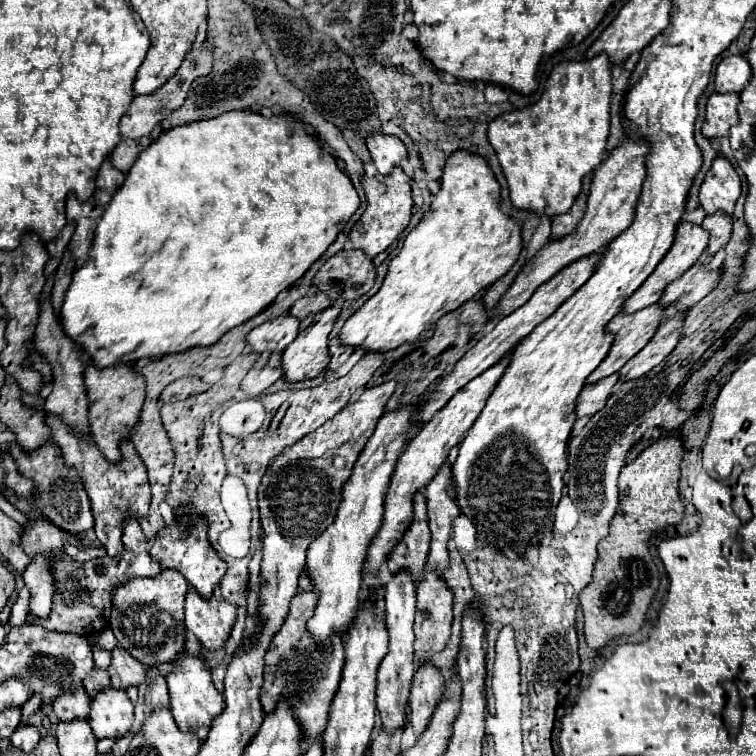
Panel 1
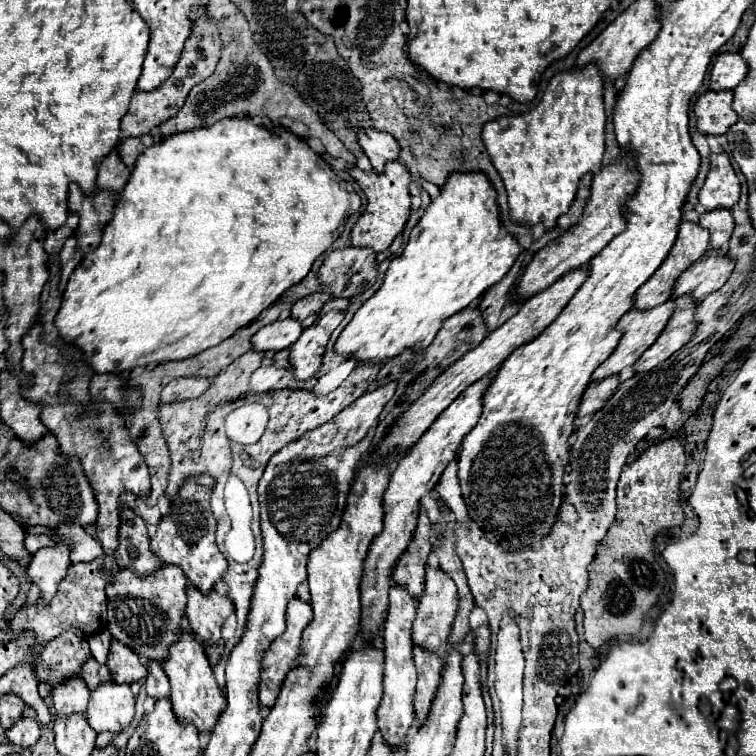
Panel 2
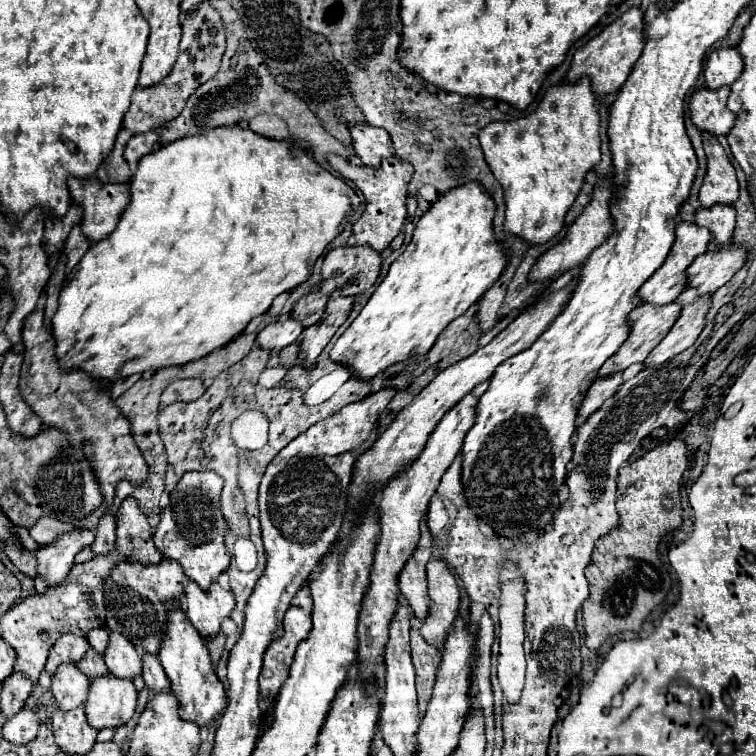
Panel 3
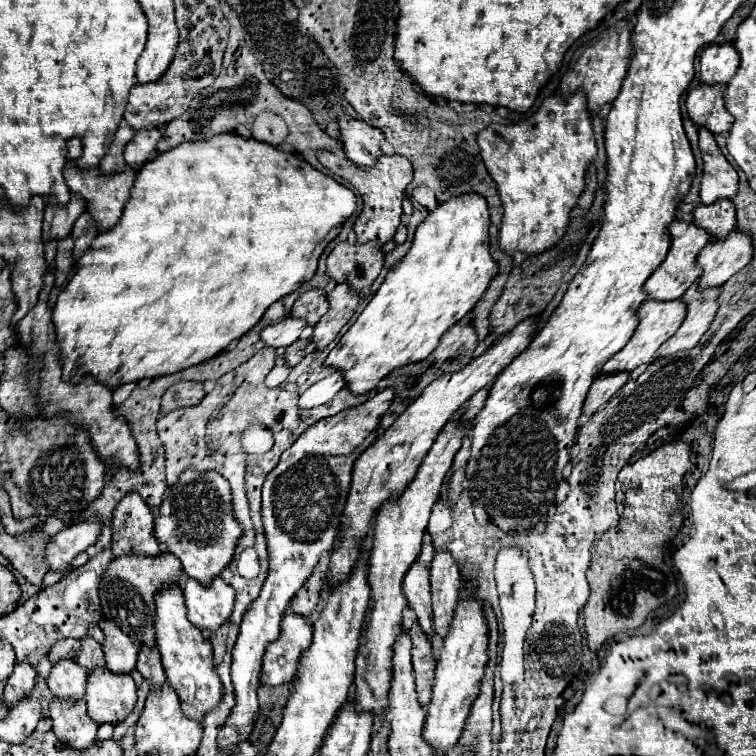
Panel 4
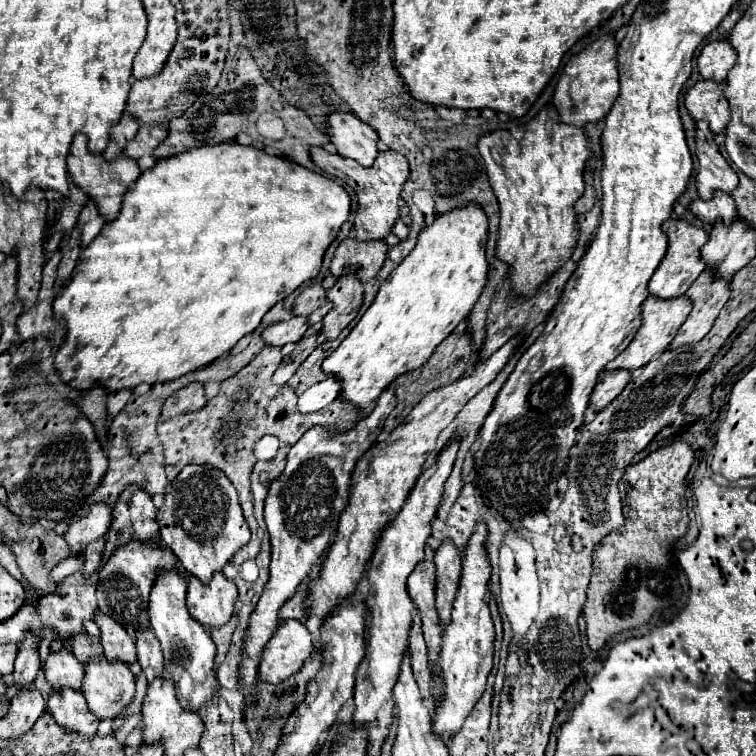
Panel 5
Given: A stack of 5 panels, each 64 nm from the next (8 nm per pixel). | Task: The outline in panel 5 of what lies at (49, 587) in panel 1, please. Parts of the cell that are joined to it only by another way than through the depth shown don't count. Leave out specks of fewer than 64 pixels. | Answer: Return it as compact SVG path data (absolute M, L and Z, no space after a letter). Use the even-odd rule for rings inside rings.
M104 502L92 504L90 512L84 518L70 524L64 538L68 540L68 544L72 544L72 548L76 548L76 552L82 552L98 536L104 536L110 524L112 524L112 508Z

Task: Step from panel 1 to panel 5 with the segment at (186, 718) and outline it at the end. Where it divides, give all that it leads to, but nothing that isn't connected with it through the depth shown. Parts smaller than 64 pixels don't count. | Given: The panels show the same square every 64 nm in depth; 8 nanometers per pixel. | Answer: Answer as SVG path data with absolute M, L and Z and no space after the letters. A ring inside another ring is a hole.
M164 568L158 572L150 592L148 614L150 614L150 624L162 644L166 674L176 684L176 694L180 704L190 712L202 710L202 706L214 696L214 690L218 686L214 674L216 644L210 638L210 632L206 632L204 626L196 622L186 610L186 578L180 568L170 568L170 570Z

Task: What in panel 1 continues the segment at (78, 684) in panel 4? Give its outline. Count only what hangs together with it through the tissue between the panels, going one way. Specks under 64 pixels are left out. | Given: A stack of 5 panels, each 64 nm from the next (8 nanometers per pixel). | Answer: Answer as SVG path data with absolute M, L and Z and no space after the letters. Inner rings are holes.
M76 686L72 690L66 690L66 692L60 692L60 696L54 698L52 702L54 706L54 712L60 720L74 720L74 718L80 718L80 720L86 720L88 718L88 712L90 712L90 696L86 694L84 686Z

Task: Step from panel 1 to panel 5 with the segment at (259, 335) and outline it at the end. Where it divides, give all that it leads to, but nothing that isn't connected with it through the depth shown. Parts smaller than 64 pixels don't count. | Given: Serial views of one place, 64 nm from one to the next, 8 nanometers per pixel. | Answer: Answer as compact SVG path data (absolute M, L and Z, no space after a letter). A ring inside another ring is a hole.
M294 316L288 322L278 322L262 332L262 338L270 346L284 346L288 342L298 342L308 330L308 320L304 316Z

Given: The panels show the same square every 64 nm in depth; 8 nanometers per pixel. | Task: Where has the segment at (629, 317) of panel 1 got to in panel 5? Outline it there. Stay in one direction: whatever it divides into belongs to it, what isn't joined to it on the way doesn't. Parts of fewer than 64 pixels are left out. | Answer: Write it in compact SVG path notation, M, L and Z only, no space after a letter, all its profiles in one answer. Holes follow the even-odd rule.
M648 296L642 304L642 326L640 326L638 334L628 344L628 348L606 366L606 370L622 370L624 368L624 370L632 372L632 370L648 364L656 354L660 354L668 348L668 344L674 340L676 332L680 330L680 326L688 318L690 310L692 310L692 300L686 296L678 296L678 298L670 298L670 300Z

